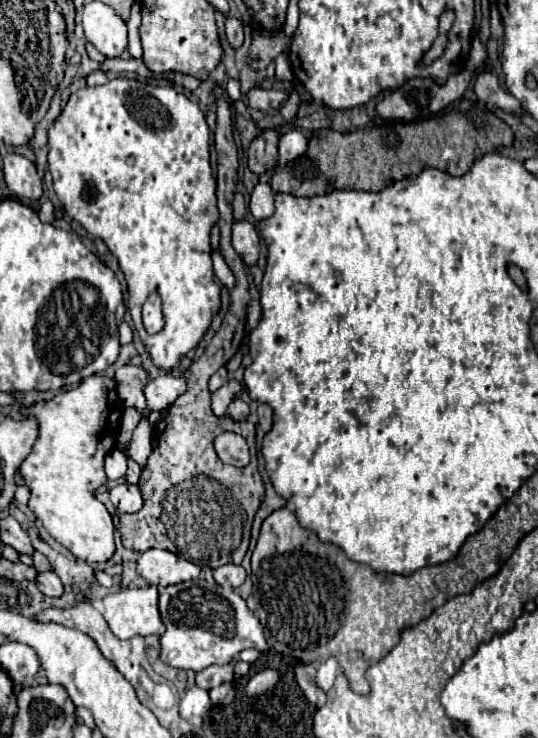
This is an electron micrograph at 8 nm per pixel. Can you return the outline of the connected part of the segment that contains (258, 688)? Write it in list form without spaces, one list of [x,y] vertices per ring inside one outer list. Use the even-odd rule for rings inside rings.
[[[265,669],[265,671],[257,673],[255,677],[251,677],[251,683],[247,683],[245,693],[247,693],[247,695],[261,695],[261,693],[265,693],[267,689],[273,689],[273,685],[277,683],[277,679],[279,679],[279,673],[277,673],[277,671]]]

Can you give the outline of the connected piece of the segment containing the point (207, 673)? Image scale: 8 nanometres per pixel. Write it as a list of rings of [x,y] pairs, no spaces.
[[[211,665],[205,671],[197,673],[197,687],[201,689],[211,689],[221,685],[221,681],[231,681],[233,679],[233,665]]]

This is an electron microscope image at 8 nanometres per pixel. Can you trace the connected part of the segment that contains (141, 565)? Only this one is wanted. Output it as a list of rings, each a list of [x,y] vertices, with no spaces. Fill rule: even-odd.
[[[147,549],[137,559],[137,573],[151,585],[175,585],[181,581],[197,579],[201,569],[165,549]]]

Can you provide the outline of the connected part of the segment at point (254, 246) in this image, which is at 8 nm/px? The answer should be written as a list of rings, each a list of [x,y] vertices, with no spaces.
[[[237,221],[233,225],[233,247],[247,265],[255,265],[259,257],[259,235],[249,221]]]

